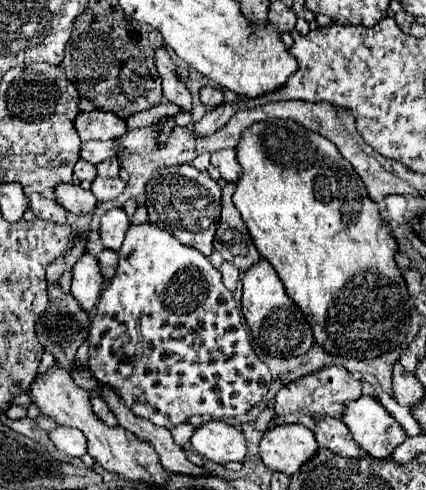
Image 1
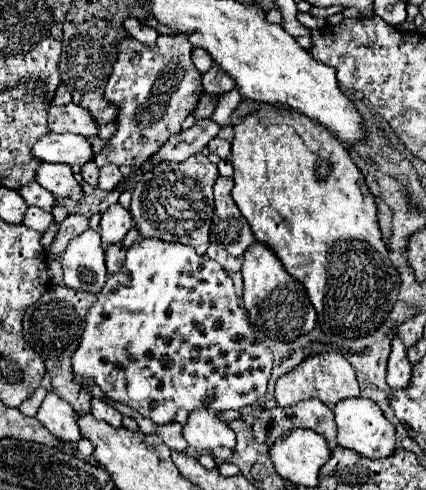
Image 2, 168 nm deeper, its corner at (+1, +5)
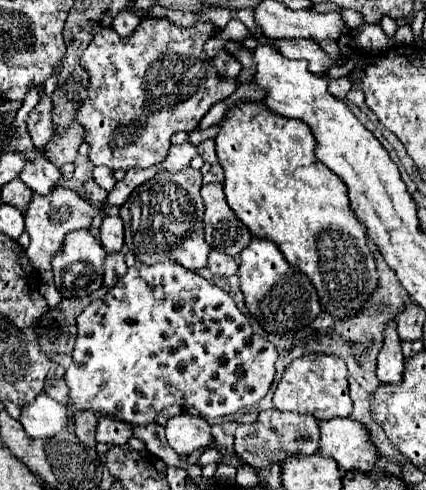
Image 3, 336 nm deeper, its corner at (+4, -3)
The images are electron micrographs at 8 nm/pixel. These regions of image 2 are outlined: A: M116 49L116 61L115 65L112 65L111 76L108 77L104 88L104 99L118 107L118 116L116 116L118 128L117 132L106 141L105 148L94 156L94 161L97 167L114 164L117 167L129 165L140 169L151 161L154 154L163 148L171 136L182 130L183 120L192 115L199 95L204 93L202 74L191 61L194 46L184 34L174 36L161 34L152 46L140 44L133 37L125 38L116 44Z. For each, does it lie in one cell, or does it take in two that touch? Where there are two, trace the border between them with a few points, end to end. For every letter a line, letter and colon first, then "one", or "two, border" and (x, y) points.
A: one

